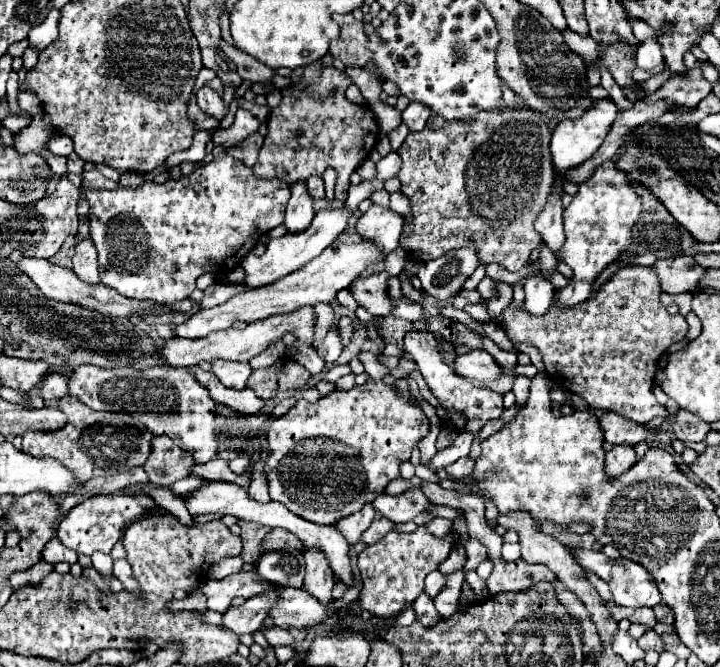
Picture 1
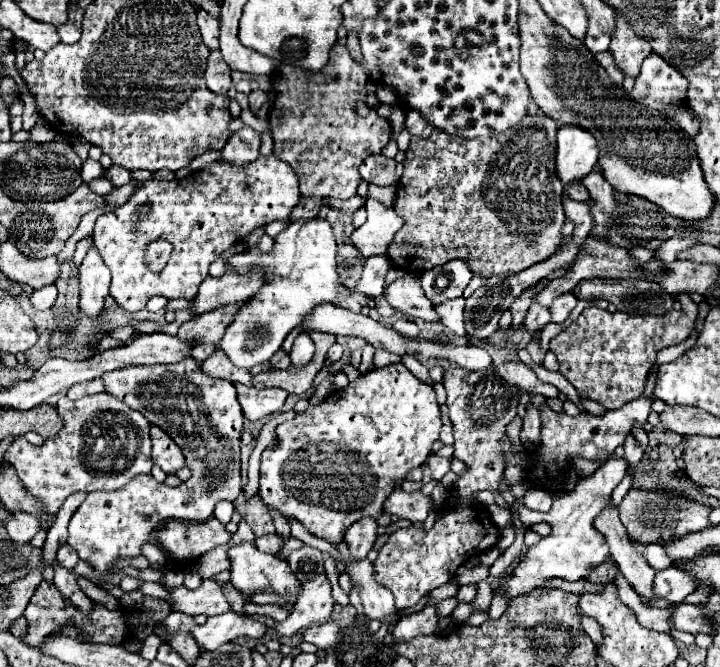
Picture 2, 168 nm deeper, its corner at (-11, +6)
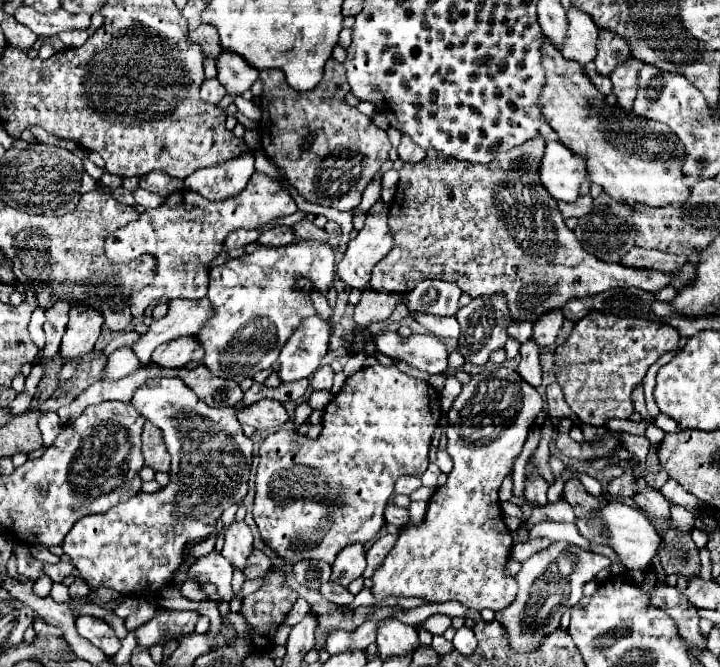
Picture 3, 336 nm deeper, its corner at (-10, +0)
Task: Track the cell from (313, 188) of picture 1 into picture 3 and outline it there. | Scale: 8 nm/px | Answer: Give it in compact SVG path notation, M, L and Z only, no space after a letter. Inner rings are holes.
M275 226L257 238L259 246L287 246L293 242L293 230L289 226Z

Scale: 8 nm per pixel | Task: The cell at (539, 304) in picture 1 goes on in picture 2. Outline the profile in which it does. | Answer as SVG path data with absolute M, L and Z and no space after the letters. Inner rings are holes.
M532 304L530 310L528 310L528 314L526 314L524 324L534 334L536 330L542 330L550 322L550 318L552 316L550 316L550 310L548 308L540 308L540 304Z

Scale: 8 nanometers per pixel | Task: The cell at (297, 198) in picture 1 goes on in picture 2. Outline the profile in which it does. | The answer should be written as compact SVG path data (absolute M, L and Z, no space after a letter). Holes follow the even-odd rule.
M324 218L292 222L280 236L274 238L274 248L270 252L250 248L234 254L228 260L220 258L212 262L208 270L210 276L222 276L226 264L238 272L248 272L252 266L260 266L268 274L264 288L236 314L236 320L228 326L224 338L220 340L220 348L240 368L252 368L254 364L270 360L272 354L282 346L284 338L302 322L306 314L312 312L316 304L338 304L348 292L346 288L338 290L336 242L330 224Z

